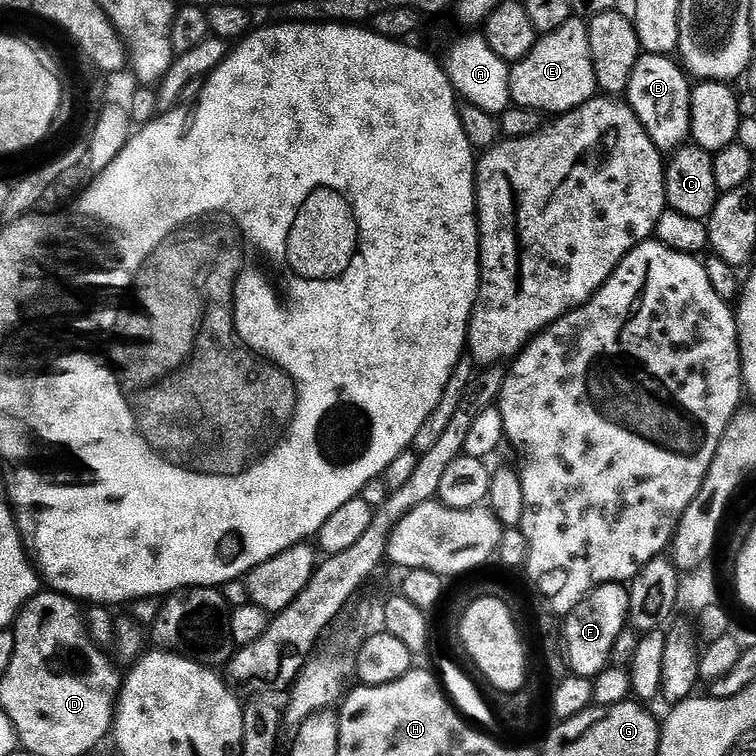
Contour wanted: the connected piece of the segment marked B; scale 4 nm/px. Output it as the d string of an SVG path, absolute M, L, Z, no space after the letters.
M641 55L640 60L634 66L632 77L626 89L626 103L634 110L634 114L642 122L646 134L654 142L654 146L662 154L675 153L676 149L683 148L689 143L691 137L691 98L693 89L688 86L689 77L685 69L675 59L666 56Z

